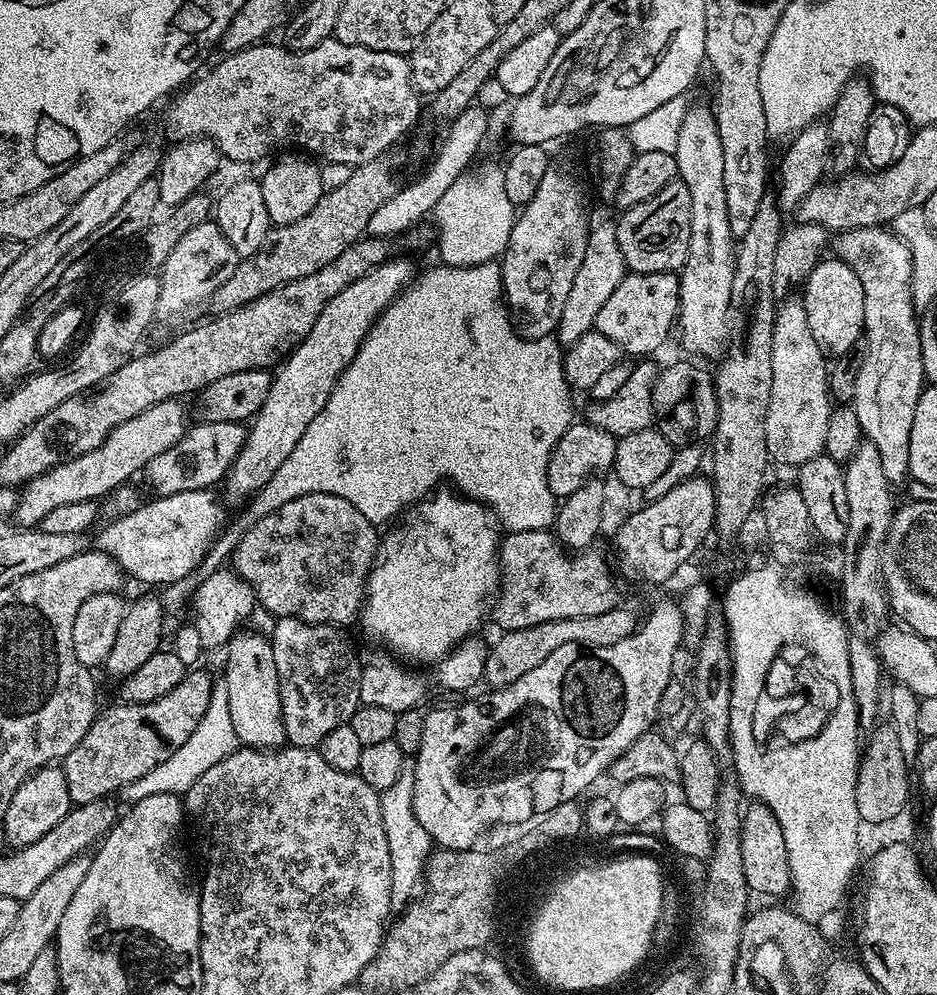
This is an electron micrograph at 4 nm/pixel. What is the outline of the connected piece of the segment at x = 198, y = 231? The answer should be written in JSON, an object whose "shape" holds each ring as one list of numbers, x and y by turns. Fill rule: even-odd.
{"shape":[[211,219,187,230,159,269,160,293,156,320,159,323,176,324,179,320,186,319,199,304,207,305,214,290,218,290,218,286,222,286,226,278,234,274,237,263,234,246,226,242,226,234,222,234,222,230]]}

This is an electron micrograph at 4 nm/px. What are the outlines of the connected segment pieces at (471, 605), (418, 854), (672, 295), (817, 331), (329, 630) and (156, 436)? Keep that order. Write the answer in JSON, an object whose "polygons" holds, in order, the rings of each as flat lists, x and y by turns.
{"polygons":[[[436,490,417,500,403,513,400,525,389,534,383,537,382,551,379,553,378,559,373,567,372,573,368,576,368,583,364,590,364,607,358,617,359,623,364,623,364,632,368,636,373,636,376,640,381,640,384,644,394,646,408,660,417,660,420,664,432,664,444,659,453,648,462,640,467,640,473,635,472,632,480,624,480,619,486,616,486,605,489,603,490,597,497,591,500,582,500,561,498,559,498,549,501,544,502,532,498,527,497,521,494,519,491,511,479,504,477,500,470,500,463,494,457,494,455,491]],[[411,771,401,772,398,779,382,793,380,809,382,810,382,826,386,830,386,846,390,850,392,903,400,906,417,891,426,871,429,855,434,848,432,835,418,822,418,818,412,809]],[[628,272,618,282,614,294,610,294,610,299,598,310,595,331,606,334,610,342,618,345,629,357,648,358,656,352,668,340,668,335,673,335,678,324,680,314,680,278,674,272,655,272,646,274,645,272]],[[821,258,810,270,802,285,802,299,806,323,810,326,810,334,814,334,814,342,818,342,825,357,835,358,846,354,846,350,863,337,864,291,862,282,858,282,858,274,854,274,845,260,831,259]],[[293,616,281,617,275,623,270,639,283,702,285,741,296,748,319,747,330,730,349,723,359,708,362,662,343,627,308,624]],[[179,399,167,400,150,406,150,410,142,410,142,414,134,414,130,422,122,422,122,426,114,429,102,446,63,464,53,464,51,470,29,480,19,489,20,500,14,513,14,520,20,523,17,525,28,530,35,529,40,520,54,510,54,506,66,506,66,502,99,501,116,488,127,485,135,472,136,475,143,473,144,467,158,458,162,450,170,450,174,442,183,438,190,419,180,404,183,403]]]}

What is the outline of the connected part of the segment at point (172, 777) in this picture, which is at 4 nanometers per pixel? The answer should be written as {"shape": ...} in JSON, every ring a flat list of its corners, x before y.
{"shape":[[222,686,213,687,206,714,202,714,202,722,198,722,194,734,190,734,190,738,186,738,186,742,182,742,182,746,178,746,178,750,174,750,170,758,166,758,166,762,158,762,153,768,146,770,146,774,122,786,118,793,119,799,124,799,125,805,131,806,142,802,142,798,148,798,150,794,183,794,190,786,194,786,194,782,198,782,198,778,202,778,202,774,206,774,206,770,210,770,210,766,218,766,218,762,235,752,237,747,234,722,230,722,228,695]]}

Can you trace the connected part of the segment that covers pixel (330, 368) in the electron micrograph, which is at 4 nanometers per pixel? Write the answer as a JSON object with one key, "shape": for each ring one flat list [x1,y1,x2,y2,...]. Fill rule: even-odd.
{"shape":[[389,258,328,300,328,305,314,322,310,334,306,334,306,338,287,353,288,361,275,369,266,402,262,402,252,417,246,442,222,481,222,488,232,497,255,496,266,486,266,482,270,482,270,478,274,478,278,466,282,466,282,462,294,454,298,436,306,434,306,426,310,426,310,422,318,418,318,410,326,406,337,378,354,358,364,335,372,329,372,323,392,305,392,301,413,279,410,261],[300,388,305,388,305,397,299,396]]}

